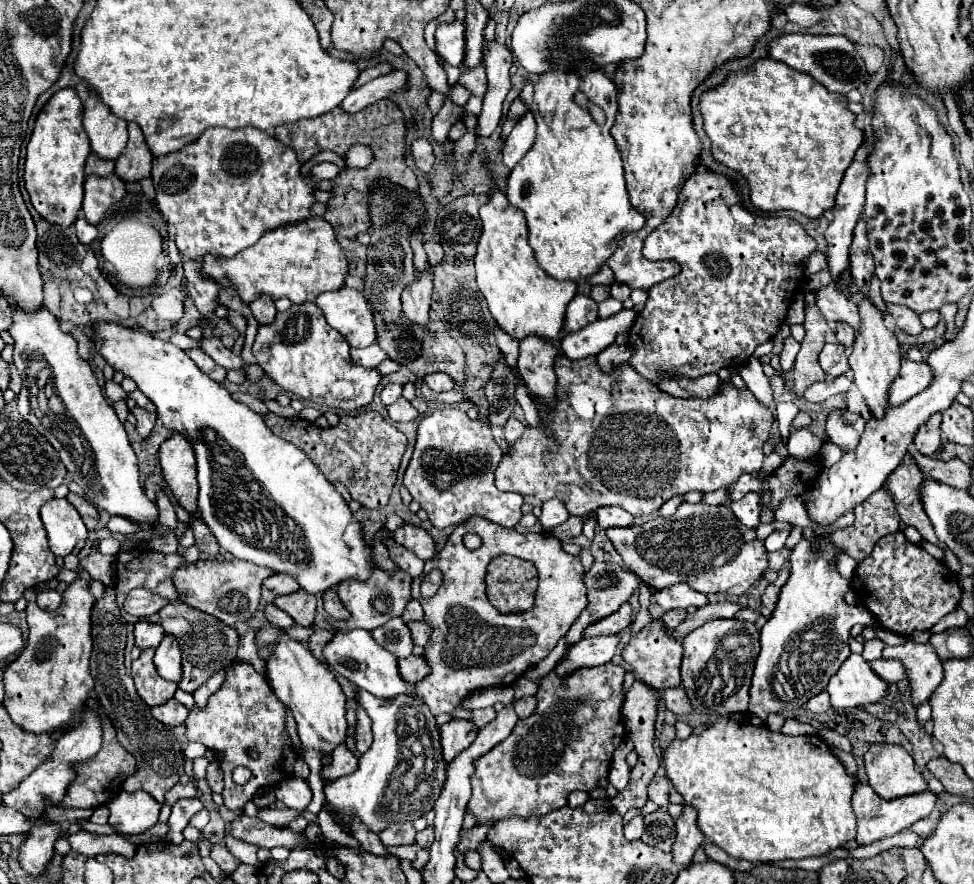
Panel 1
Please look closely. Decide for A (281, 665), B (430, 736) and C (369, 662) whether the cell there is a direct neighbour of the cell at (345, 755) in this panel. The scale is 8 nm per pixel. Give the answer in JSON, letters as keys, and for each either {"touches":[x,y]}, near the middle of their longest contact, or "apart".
{"A":{"touches":[335,746]},"B":{"touches":[348,773]},"C":"apart"}

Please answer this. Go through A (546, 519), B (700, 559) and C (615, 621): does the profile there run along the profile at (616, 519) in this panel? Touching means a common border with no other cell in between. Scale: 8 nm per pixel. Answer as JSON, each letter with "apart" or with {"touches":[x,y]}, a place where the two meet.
{"A":"apart","B":{"touches":[618,526]},"C":"apart"}

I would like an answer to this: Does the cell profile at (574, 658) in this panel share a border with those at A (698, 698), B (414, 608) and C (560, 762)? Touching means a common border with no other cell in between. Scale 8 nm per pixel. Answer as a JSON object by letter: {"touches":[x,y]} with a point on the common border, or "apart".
{"A":"apart","B":"apart","C":{"touches":[581,667]}}

